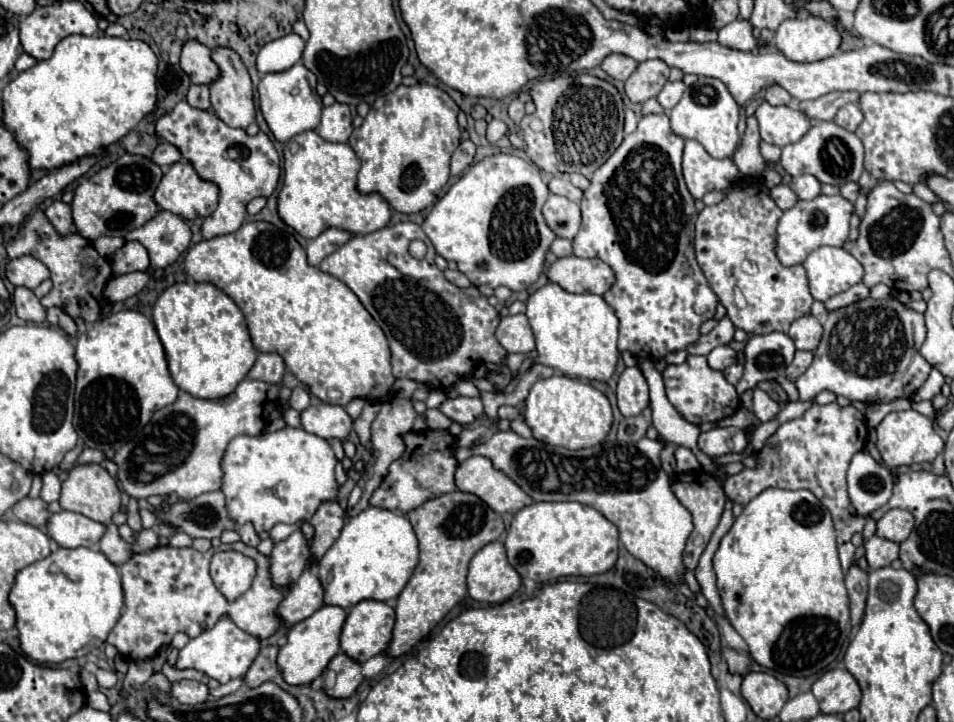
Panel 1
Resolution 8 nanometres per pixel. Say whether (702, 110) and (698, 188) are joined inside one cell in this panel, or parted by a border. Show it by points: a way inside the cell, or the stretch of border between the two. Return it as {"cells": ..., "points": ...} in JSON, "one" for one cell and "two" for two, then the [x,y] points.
{"cells":"two","points":[[685,141],[697,140],[704,147],[704,150],[706,150],[706,152],[708,152],[708,154],[712,156],[712,158],[722,159],[732,157]]}

